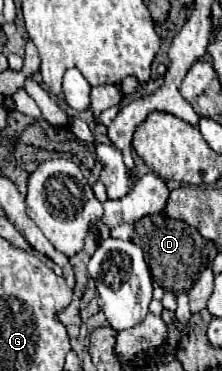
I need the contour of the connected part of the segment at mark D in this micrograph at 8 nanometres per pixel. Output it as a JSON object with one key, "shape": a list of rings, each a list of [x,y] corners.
{"shape":[[[165,213],[163,215],[149,215],[143,217],[139,221],[133,223],[135,225],[135,235],[133,235],[133,243],[139,245],[145,251],[145,259],[147,265],[151,269],[153,281],[157,285],[161,285],[165,291],[173,291],[173,293],[185,293],[193,287],[195,275],[199,277],[201,267],[205,265],[203,261],[203,253],[195,247],[195,239],[191,235],[191,229],[175,219],[169,219]]]}

